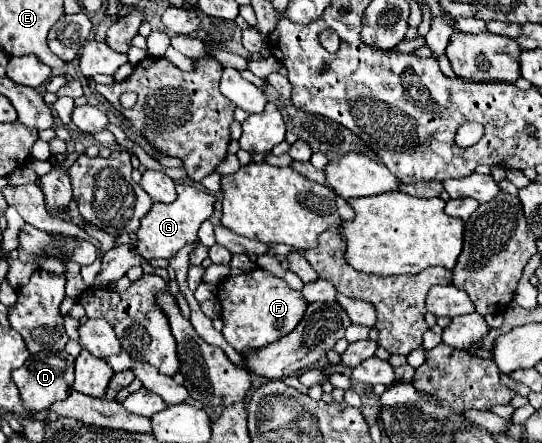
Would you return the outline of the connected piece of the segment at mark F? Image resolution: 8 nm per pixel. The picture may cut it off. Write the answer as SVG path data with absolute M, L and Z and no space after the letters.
M263 268L229 276L219 284L217 298L223 306L223 336L237 352L243 352L247 346L263 348L289 334L299 324L309 304L301 292L291 290L283 278L277 278Z

